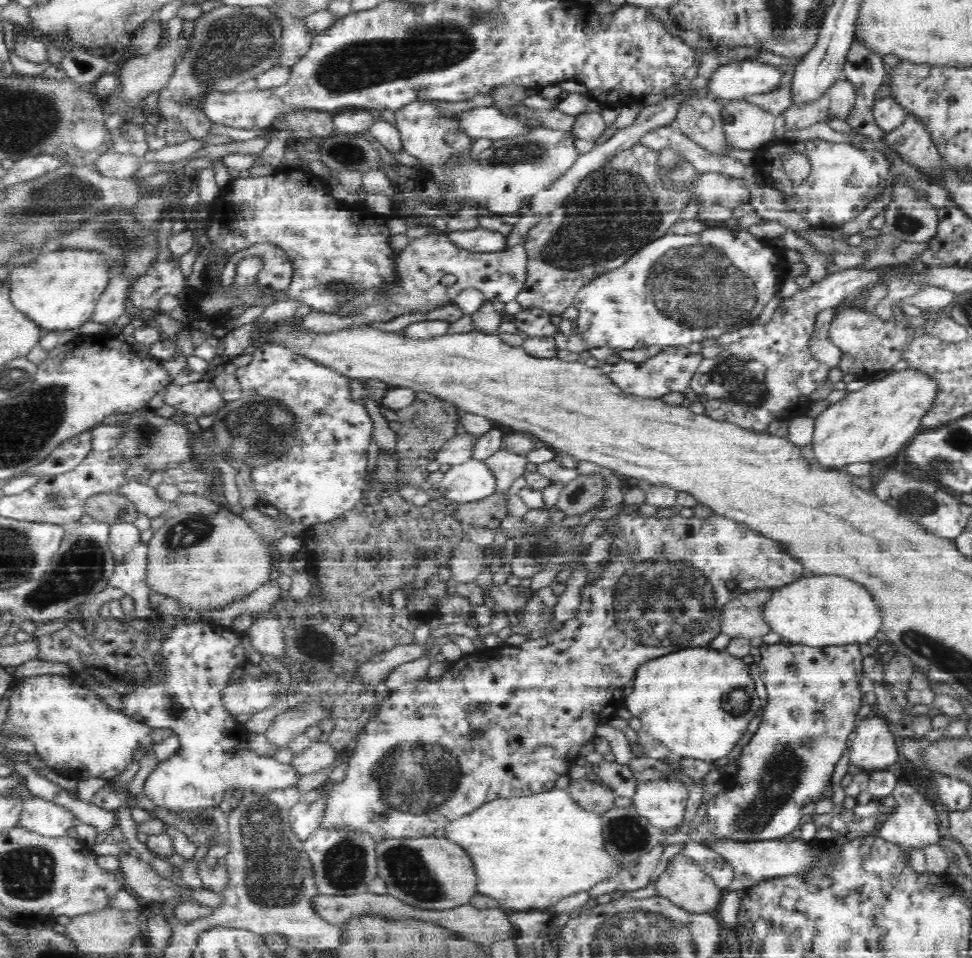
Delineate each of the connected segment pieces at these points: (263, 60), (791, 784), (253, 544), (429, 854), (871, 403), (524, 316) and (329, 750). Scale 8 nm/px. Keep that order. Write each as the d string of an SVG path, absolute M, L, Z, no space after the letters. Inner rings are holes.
M223 5L195 20L195 36L192 50L186 60L178 65L170 82L160 90L159 116L175 116L188 131L189 138L200 140L210 132L215 124L204 116L204 113L178 107L178 98L196 98L206 91L229 93L237 90L246 82L251 82L258 74L268 71L279 54L279 43L282 38L282 26L266 7L231 7Z
M782 640L779 643L773 645L762 644L759 646L761 661L758 664L760 669L760 676L764 685L767 689L767 707L763 712L763 724L760 724L758 729L752 736L746 740L743 750L740 754L740 759L734 767L736 776L736 782L740 786L734 787L729 791L722 790L719 794L713 799L710 799L707 804L707 815L709 816L709 832L713 837L713 841L721 844L726 841L730 843L738 843L742 845L749 845L751 842L760 842L760 841L777 841L778 839L784 839L784 836L788 834L797 835L801 830L800 814L801 809L810 804L810 802L815 802L821 794L826 790L826 787L829 786L832 782L835 782L834 772L837 764L837 760L844 754L846 749L846 744L850 741L851 735L854 734L855 729L859 726L860 720L857 719L857 712L863 704L861 703L861 678L863 677L863 660L864 656L860 651L860 643L854 644L845 644L845 645L832 645L832 646L823 646L823 647L811 647L811 646L802 646L802 645L791 645L790 643ZM806 736L811 736L816 745L812 745L809 749L800 745L800 740L806 738Z
M226 508L210 516L168 514L148 547L146 588L151 596L178 601L182 612L222 610L264 586L272 574L267 547L239 513Z
M443 837L392 839L376 843L377 876L384 881L386 893L400 898L418 910L444 911L467 905L478 894L470 857L462 848Z
M906 369L898 372L886 372L872 383L858 392L848 392L846 398L836 404L832 404L827 410L815 419L813 433L812 452L814 458L824 467L824 470L839 470L849 464L871 463L874 460L882 460L893 454L900 454L902 446L910 442L914 437L923 415L930 409L932 399L935 398L935 384L930 378L920 373L907 372Z
M542 309L520 310L514 322L518 332L525 338L553 339L560 329L552 323L550 317L551 314L542 312Z
M313 742L308 748L294 753L288 765L300 775L310 774L310 772L333 766L336 754L337 750L330 743Z

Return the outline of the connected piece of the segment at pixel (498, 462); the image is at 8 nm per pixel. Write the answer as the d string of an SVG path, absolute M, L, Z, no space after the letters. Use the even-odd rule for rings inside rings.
M504 449L498 450L494 456L484 462L494 478L494 493L506 496L512 484L525 474L527 458L513 456Z

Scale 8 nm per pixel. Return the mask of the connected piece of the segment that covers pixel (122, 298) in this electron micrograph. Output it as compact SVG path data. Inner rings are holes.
M110 277L108 286L100 295L96 303L92 322L96 324L110 324L120 318L126 310L126 292L132 284L124 281L122 277Z

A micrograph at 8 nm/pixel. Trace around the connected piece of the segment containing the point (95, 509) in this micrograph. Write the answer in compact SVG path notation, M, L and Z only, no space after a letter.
M118 492L100 493L89 496L84 502L84 514L91 516L93 520L116 524L134 523L139 510Z

